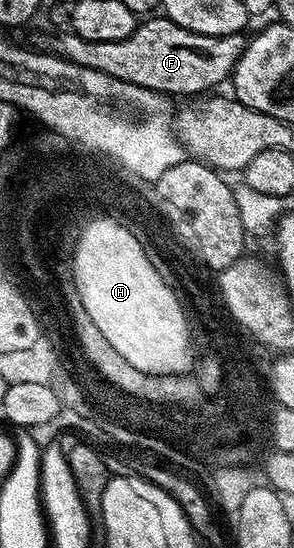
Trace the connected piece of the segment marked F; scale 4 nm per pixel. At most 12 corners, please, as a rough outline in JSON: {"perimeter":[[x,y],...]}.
{"perimeter":[[149,16],[123,40],[55,35],[48,49],[161,94],[226,81],[244,33]]}

